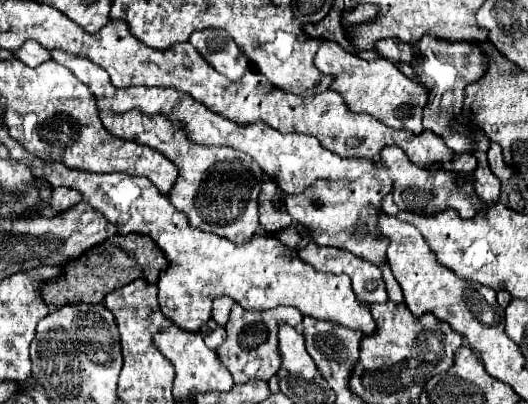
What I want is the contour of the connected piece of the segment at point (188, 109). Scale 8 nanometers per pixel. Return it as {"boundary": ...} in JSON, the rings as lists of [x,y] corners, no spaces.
{"boundary":[[[53,49],[51,57],[53,57],[53,61],[65,65],[79,81],[83,81],[91,89],[91,93],[97,99],[99,109],[109,109],[115,113],[139,109],[147,115],[163,113],[173,121],[181,121],[181,123],[185,123],[189,139],[199,143],[199,145],[227,145],[227,147],[233,147],[233,149],[239,149],[239,151],[251,155],[265,173],[277,177],[279,189],[287,195],[303,193],[303,189],[307,189],[317,177],[357,179],[363,173],[375,173],[373,159],[343,159],[343,157],[323,149],[323,145],[319,145],[319,141],[315,141],[315,137],[311,137],[311,135],[299,135],[299,133],[285,133],[283,135],[261,121],[251,123],[251,125],[237,125],[237,123],[209,111],[203,103],[195,101],[187,93],[181,93],[175,89],[163,89],[163,87],[125,87],[125,89],[119,89],[119,87],[111,85],[107,73],[99,65],[87,61],[85,57],[75,57],[75,55],[59,51],[59,49]]]}

